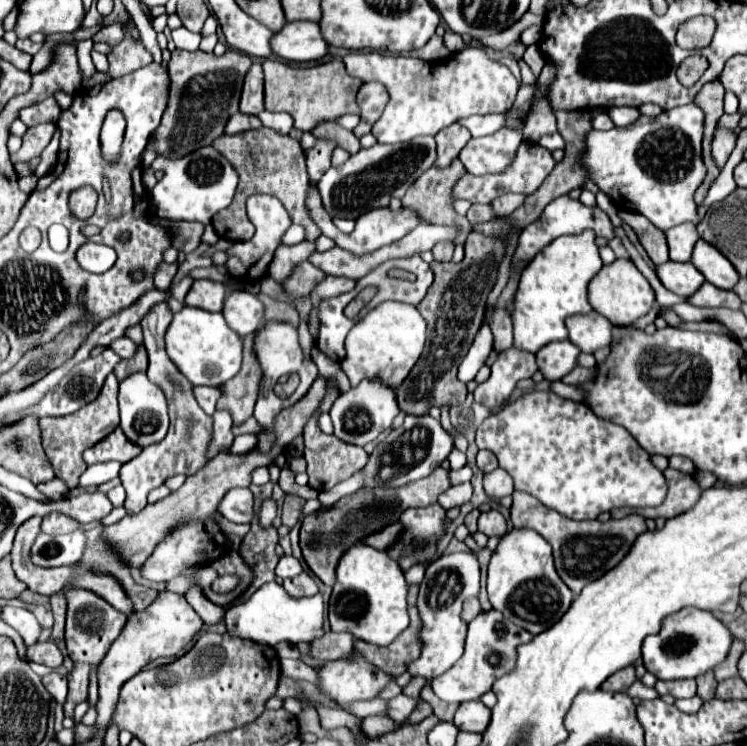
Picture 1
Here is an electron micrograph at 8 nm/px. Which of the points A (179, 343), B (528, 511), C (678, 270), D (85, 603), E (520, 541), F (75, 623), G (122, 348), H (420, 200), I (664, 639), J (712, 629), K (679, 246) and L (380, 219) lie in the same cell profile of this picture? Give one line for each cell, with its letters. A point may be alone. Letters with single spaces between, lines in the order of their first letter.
A
B
C
D F
E
G
H
I J
K
L

